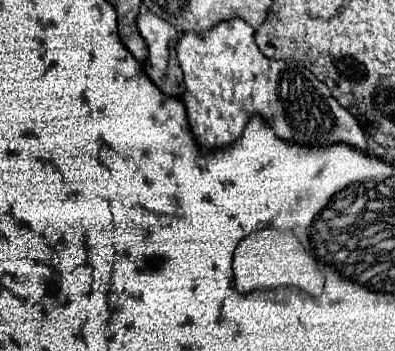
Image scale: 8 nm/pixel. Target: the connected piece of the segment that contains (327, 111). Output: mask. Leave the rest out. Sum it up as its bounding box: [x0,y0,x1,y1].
[176,18,366,150]

